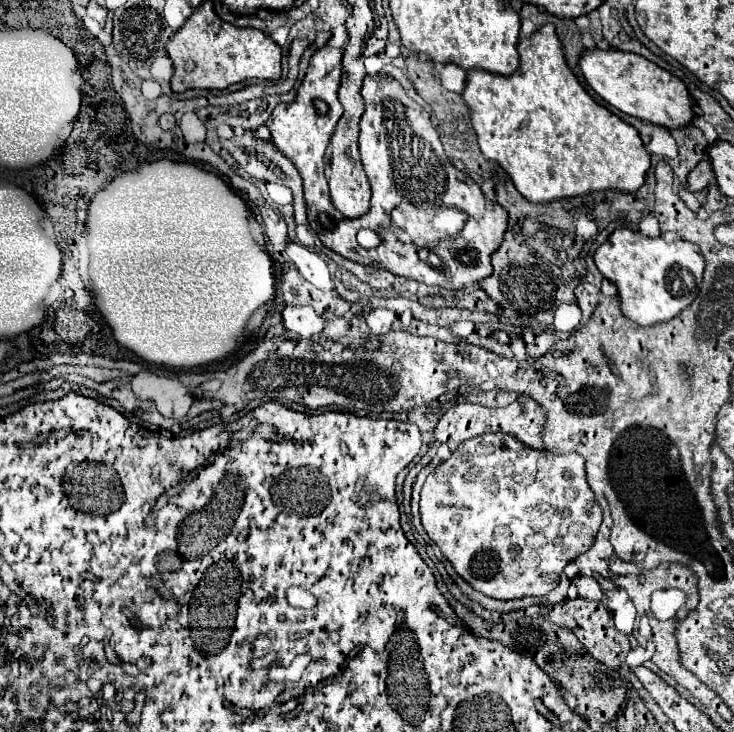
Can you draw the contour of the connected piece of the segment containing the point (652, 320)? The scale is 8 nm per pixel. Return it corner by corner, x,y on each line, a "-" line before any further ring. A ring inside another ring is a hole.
617,228
607,238
607,242
597,248
595,264
607,280
617,284
623,314
639,326
653,326
659,322
667,322
667,320
675,318
675,314
679,314
683,308
687,308
693,302
693,298
697,296
699,284
703,278
703,268
705,268
703,254
699,252
699,248
693,242
687,242
683,238
675,238
673,242
665,242
663,236
649,238
649,236
643,236
641,232
635,232
631,228

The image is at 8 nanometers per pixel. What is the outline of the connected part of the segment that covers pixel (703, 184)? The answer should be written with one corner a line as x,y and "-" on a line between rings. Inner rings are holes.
701,160
691,172
689,172
689,190
691,192
699,192
703,188
707,188
713,180
713,168
709,160

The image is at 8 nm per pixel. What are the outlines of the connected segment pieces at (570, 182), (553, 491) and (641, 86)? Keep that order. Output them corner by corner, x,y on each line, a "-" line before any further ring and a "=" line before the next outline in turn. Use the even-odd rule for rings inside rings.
545,24
531,36
521,38
517,44
519,68
509,76
499,76
483,70
467,72
463,88
463,100
471,108
471,124
477,134
479,148
487,160
503,166
511,176
515,188
529,202
551,202
557,198
579,196
599,190
621,190
635,192
645,182
645,172
651,166
651,156
639,132
623,122
617,114
601,106
593,96
579,84
575,74
569,70
561,40
553,24
=
491,432
483,436
475,436
471,440
465,440
459,444
459,448
449,456
449,460
441,462
425,480
421,488
421,524
429,538
441,548
443,556
453,564
457,574
469,582
477,592
483,592
485,596
497,598
497,600
513,600
513,598
525,598
525,596
545,596
549,594
557,584
563,568
575,560
579,554
587,552
593,546
593,538
601,526
601,508
595,500
593,490
587,484
585,478
585,458
577,452
567,454
553,454
549,450
535,450
525,446
521,440
517,440
511,434
=
585,50
579,68
587,80
587,84
613,108
621,110
623,114
635,116
639,120
651,122
665,126
669,130
675,128
685,128
691,124
695,112
693,104
695,100
691,98
687,86
673,76
671,72
659,68
657,64
649,62
647,58
631,52
621,52
621,50

